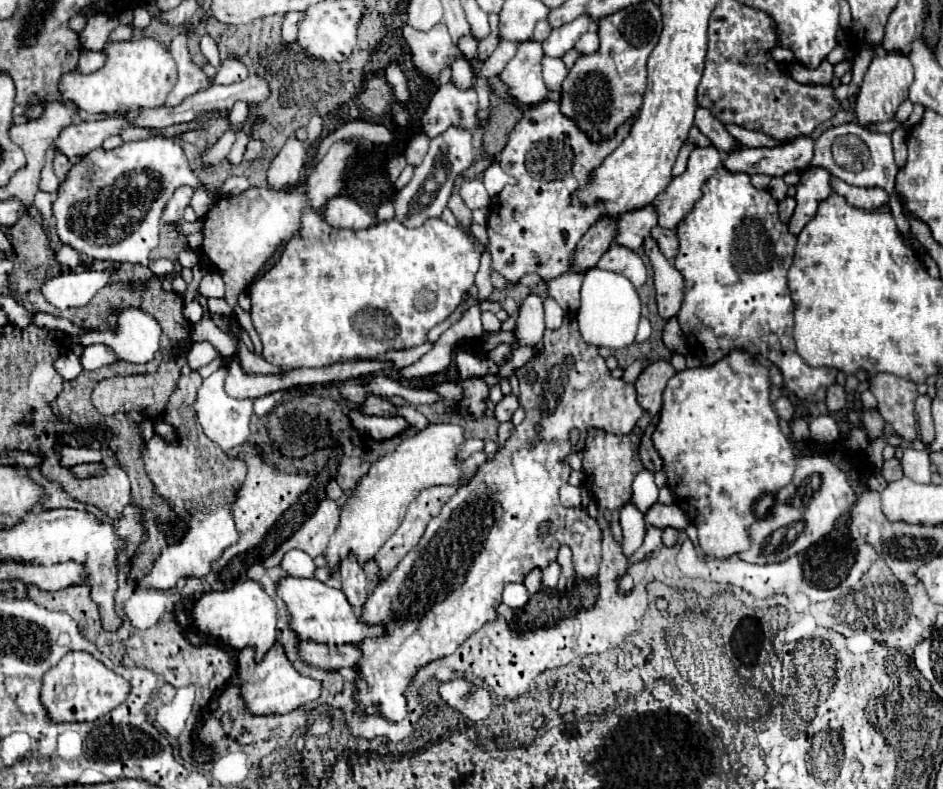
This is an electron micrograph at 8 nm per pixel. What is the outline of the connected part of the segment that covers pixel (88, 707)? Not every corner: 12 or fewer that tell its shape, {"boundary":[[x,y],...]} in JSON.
{"boundary":[[86,652],[42,678],[52,722],[94,722],[122,704],[128,682]]}

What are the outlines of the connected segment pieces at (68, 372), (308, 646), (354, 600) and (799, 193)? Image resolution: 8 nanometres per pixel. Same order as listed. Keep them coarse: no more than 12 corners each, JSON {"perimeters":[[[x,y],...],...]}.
{"perimeters":[[[72,352],[56,360],[56,372],[64,382],[82,372],[78,356]],[[300,642],[302,662],[322,670],[354,666],[356,644],[326,646]],[[354,556],[340,562],[340,582],[350,606],[360,610],[368,582]],[[808,168],[796,186],[788,222],[798,236],[830,194],[830,174]]]}

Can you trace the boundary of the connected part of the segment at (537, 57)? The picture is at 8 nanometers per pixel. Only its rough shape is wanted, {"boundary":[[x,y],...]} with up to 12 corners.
{"boundary":[[522,42],[498,74],[508,96],[524,106],[546,100],[540,72],[544,52]]}

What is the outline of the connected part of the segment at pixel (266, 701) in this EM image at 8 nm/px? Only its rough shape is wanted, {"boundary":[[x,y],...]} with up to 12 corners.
{"boundary":[[274,644],[238,652],[240,698],[252,716],[288,714],[320,696]]}

